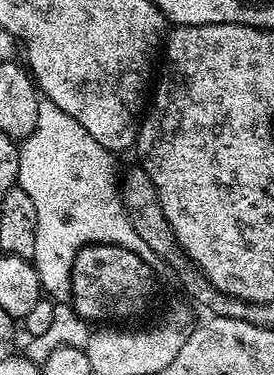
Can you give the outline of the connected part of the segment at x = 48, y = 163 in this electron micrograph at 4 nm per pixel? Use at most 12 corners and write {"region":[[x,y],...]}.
{"region":[[45,97],[17,186],[36,204],[43,292],[69,300],[88,245],[160,260],[122,204],[120,167]]}

